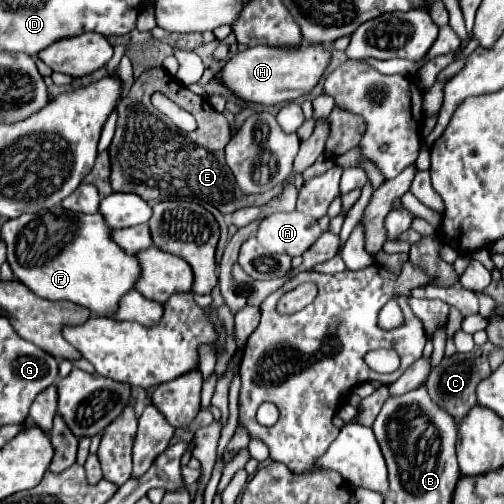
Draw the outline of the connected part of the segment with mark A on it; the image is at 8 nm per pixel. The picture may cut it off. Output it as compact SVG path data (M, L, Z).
M276 212L262 220L256 238L276 254L302 256L320 238L318 222L300 212Z

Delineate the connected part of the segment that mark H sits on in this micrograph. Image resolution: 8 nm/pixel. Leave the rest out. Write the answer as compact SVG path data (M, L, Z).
M302 42L296 50L280 50L278 46L254 46L234 54L222 74L220 82L236 92L242 100L258 104L282 104L298 100L320 82L326 68L330 66L330 50L320 44Z

